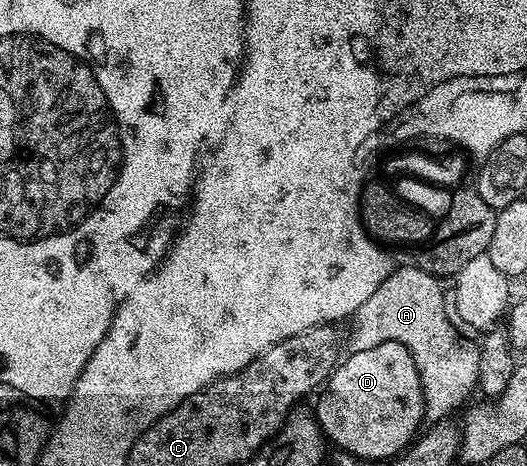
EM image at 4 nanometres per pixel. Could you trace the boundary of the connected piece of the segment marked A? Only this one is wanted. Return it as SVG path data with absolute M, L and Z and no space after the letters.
M418 266L396 267L350 321L352 349L369 350L381 342L401 342L413 354L423 387L425 416L431 422L448 419L454 408L462 409L479 383L479 344L466 340L464 333L451 325L445 314L445 289L439 284Z

